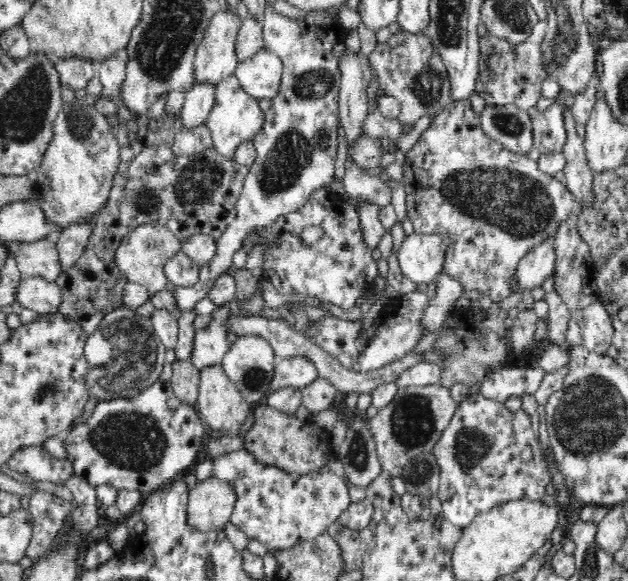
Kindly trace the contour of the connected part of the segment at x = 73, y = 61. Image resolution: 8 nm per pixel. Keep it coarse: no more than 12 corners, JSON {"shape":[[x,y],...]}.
{"shape":[[84,56],[54,64],[61,83],[77,91],[96,75],[98,65]]}

